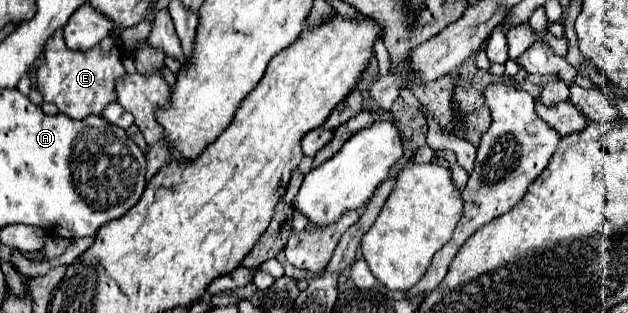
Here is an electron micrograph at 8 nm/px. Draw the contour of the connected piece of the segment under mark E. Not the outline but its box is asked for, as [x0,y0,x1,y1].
[36,30,126,120]

